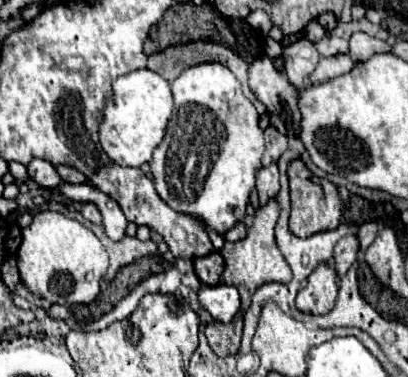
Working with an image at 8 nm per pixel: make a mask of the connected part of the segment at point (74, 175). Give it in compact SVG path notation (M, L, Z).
M57 166L57 172L61 176L63 182L71 182L71 184L87 184L85 174L81 174L77 168L73 166Z

